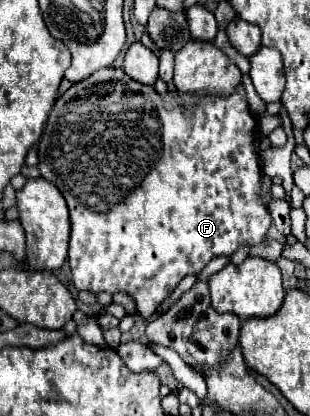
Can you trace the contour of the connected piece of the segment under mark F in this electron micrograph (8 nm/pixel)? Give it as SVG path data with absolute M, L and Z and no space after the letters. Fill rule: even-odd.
M106 68L94 72L90 78L76 82L66 90L56 102L50 112L48 124L44 128L44 140L40 138L40 164L38 170L44 180L56 184L56 188L66 198L66 204L70 204L70 220L72 220L72 234L70 234L70 252L68 262L72 268L72 280L78 290L88 292L124 292L132 296L138 314L148 320L158 306L174 292L174 288L180 284L180 280L188 274L198 274L212 258L216 256L232 256L238 246L242 244L258 244L266 238L266 232L272 224L272 216L264 202L260 200L262 194L262 168L258 154L254 152L254 138L256 138L256 118L252 116L244 88L238 88L238 92L218 98L218 96L192 96L176 92L172 96L170 92L160 96L152 86L144 86L136 80L130 80L124 70L120 68ZM180 100L184 100L186 108L180 108Z

